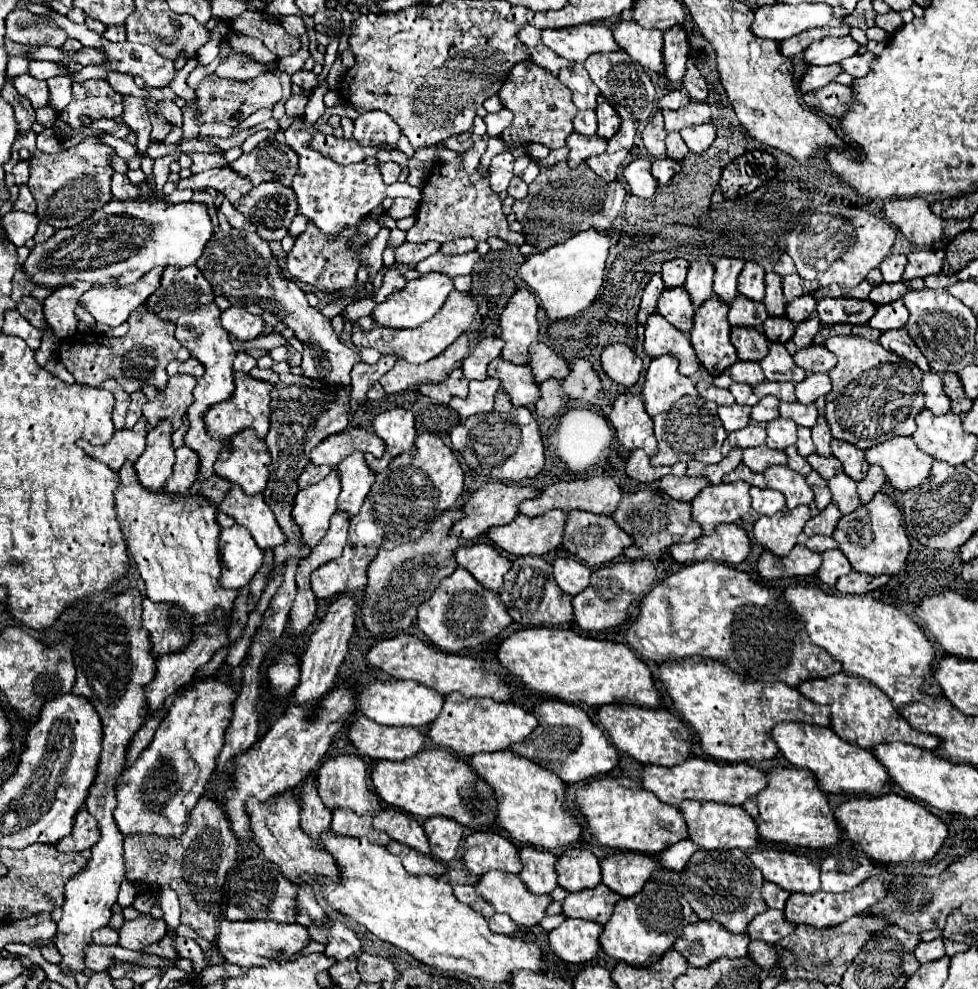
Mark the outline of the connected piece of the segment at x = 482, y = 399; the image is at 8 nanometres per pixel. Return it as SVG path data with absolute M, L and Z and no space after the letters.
M483 379L483 381L469 381L469 395L465 399L453 397L449 401L449 407L459 413L459 417L467 419L475 413L487 413L493 409L493 395L499 389L497 379Z

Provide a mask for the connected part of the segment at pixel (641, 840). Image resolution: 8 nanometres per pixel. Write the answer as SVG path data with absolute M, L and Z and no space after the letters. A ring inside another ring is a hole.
M605 777L593 779L581 787L575 795L577 807L587 819L589 833L597 837L601 845L635 851L635 853L663 853L667 847L675 845L681 839L687 839L687 823L679 807L665 805L651 791L643 789L637 781L627 777Z

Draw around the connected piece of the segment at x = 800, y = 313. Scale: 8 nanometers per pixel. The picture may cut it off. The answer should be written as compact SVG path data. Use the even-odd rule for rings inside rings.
M801 295L799 299L787 303L785 317L791 319L793 323L801 323L801 321L807 321L809 317L815 315L815 307L817 307L817 301L813 295Z

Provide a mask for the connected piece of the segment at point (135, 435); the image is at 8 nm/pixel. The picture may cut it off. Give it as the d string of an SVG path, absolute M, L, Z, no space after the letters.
M139 419L133 429L115 431L109 443L99 445L99 447L91 447L89 443L85 443L83 449L87 451L89 457L105 463L113 471L119 471L125 461L133 463L143 453L145 437L147 437L145 423L143 419Z

